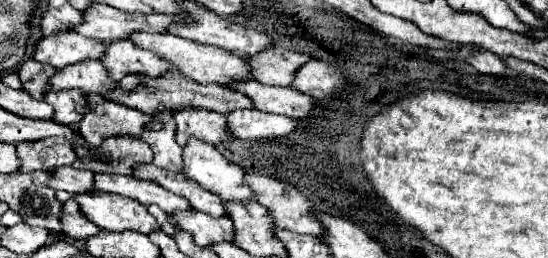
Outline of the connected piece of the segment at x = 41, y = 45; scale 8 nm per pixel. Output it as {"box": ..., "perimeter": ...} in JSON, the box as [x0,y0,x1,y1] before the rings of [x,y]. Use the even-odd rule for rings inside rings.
{"box":[34,32,106,70],"perimeter":[[[64,32],[42,38],[36,44],[34,60],[50,64],[60,70],[82,60],[100,60],[104,48],[106,46],[100,40],[90,40],[78,32]]]}

